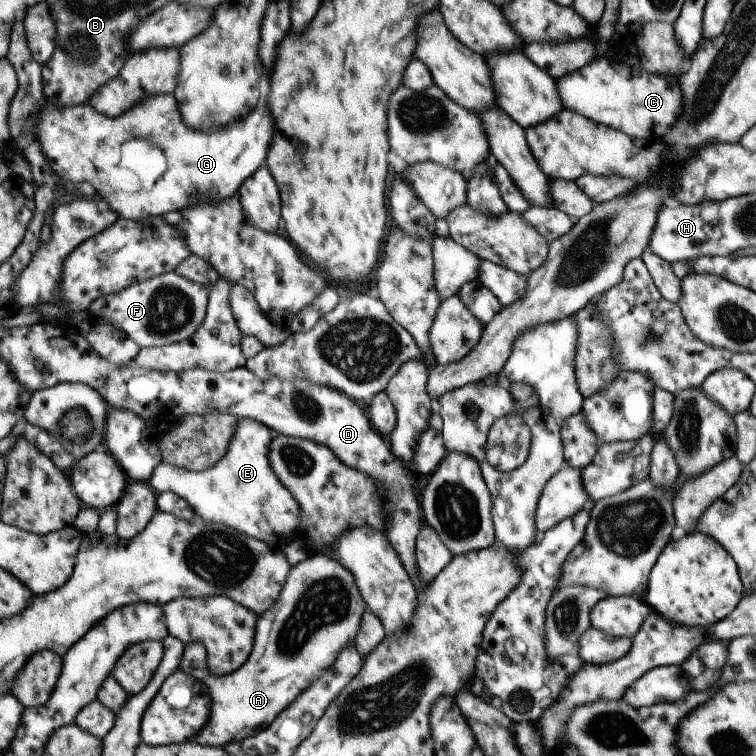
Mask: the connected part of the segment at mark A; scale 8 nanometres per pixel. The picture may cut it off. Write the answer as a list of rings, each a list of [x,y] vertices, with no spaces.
[[[310,551],[301,562],[289,568],[289,574],[283,582],[279,598],[267,611],[257,615],[251,652],[237,670],[225,676],[211,674],[207,668],[203,645],[199,642],[184,644],[178,670],[203,682],[211,696],[209,720],[188,742],[223,747],[229,742],[243,740],[247,736],[252,737],[263,728],[267,728],[267,725],[307,686],[311,686],[315,680],[319,680],[320,674],[331,668],[335,657],[347,644],[354,646],[355,636],[359,632],[359,620],[366,610],[351,572],[347,572],[347,568],[343,568],[339,560],[335,560],[334,557]]]

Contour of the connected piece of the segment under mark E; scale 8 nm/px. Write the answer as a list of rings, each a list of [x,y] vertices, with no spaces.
[[[237,418],[227,452],[217,464],[205,470],[191,471],[159,463],[147,483],[156,494],[169,491],[183,498],[190,510],[204,521],[225,524],[267,544],[281,544],[296,536],[299,504],[269,466],[267,450],[271,440],[270,428],[264,424]]]

